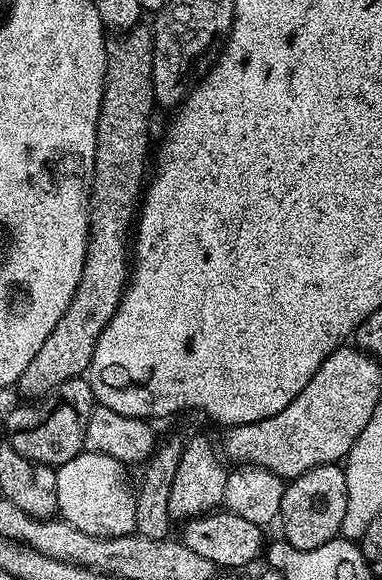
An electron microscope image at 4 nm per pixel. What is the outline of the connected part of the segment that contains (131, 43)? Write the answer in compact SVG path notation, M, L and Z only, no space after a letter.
M139 24L106 43L104 92L96 124L94 171L90 177L90 235L86 241L84 272L64 316L60 316L60 324L52 328L52 336L44 340L40 352L36 352L36 357L18 377L16 390L23 394L23 399L40 399L64 384L64 380L83 377L90 369L98 335L104 332L122 303L128 285L128 235L147 177L150 117L156 111L153 59L154 36L149 25Z

